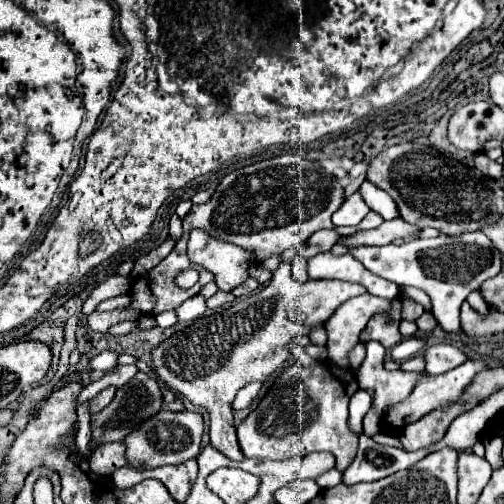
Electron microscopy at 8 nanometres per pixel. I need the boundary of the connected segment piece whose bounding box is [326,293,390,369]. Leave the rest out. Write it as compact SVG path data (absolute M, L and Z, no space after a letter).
M364 293L340 305L326 321L328 361L340 365L342 369L350 369L348 353L360 341L360 333L364 331L368 319L374 313L384 313L388 309L390 301L384 301L370 293Z

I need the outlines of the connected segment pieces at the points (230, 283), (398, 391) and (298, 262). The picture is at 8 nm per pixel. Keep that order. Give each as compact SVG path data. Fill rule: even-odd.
M192 229L188 259L212 271L220 291L232 291L248 279L250 257L246 251L238 245L208 235L204 229Z
M377 341L366 343L366 359L358 369L358 385L366 391L374 391L372 407L380 419L384 413L400 401L404 401L412 393L418 373L404 373L404 371L386 371L384 357L386 350Z
M298 253L296 259L292 261L292 277L298 283L306 283L308 281L308 271L306 271L306 255Z

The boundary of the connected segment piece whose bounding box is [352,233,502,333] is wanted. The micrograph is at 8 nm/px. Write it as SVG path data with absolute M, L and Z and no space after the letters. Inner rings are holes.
M462 233L456 237L438 235L436 239L412 239L402 245L390 243L390 245L382 245L382 247L356 247L356 249L352 249L352 255L368 271L372 271L378 277L394 281L396 285L420 287L432 301L432 309L434 309L434 317L436 317L438 325L444 331L454 331L454 333L462 331L460 329L460 305L464 303L464 299L472 291L478 291L486 279L496 277L502 269L502 253L492 245L492 241L488 237L484 237L484 233Z

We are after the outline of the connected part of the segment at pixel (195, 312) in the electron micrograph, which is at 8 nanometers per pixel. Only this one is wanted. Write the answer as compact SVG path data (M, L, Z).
M198 293L198 295L186 299L186 301L176 309L176 313L178 313L178 319L180 319L180 321L192 321L192 319L202 317L206 309L208 309L208 307L206 307L206 299Z

